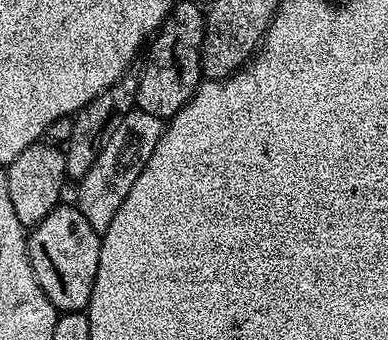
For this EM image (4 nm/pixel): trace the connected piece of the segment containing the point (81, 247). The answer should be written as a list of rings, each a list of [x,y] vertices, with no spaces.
[[[67,201],[60,202],[37,226],[30,228],[27,235],[27,252],[33,265],[33,273],[56,312],[86,312],[89,297],[93,293],[93,281],[97,277],[97,261],[101,257],[101,235],[93,229],[93,225],[89,225],[89,221],[85,221],[78,206],[71,204],[70,207]]]

